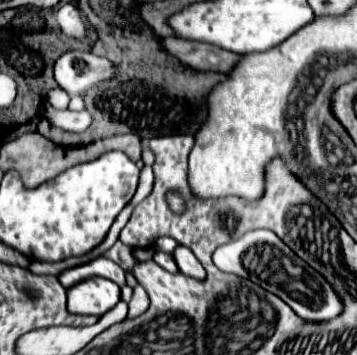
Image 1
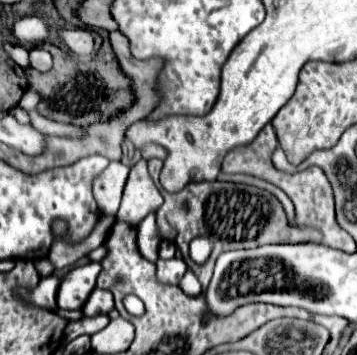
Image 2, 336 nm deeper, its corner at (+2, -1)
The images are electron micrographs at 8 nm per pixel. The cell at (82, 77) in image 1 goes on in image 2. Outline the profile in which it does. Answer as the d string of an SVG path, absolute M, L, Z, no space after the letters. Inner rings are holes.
M34 47L30 51L30 67L36 69L36 71L42 71L42 73L50 71L52 69L52 55L48 51L44 51L44 49Z

